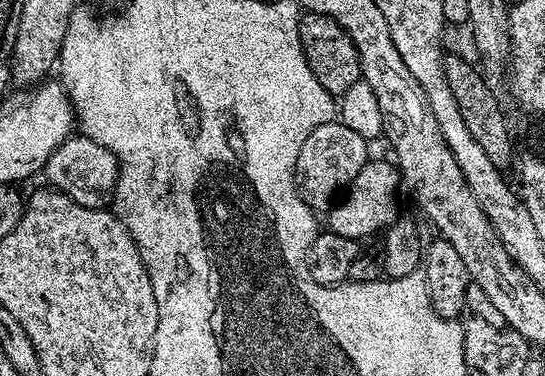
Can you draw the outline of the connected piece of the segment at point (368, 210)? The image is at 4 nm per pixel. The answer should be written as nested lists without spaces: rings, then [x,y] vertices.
[[[367,160],[364,168],[360,168],[360,172],[350,181],[341,197],[331,205],[328,211],[329,233],[365,240],[369,234],[374,234],[377,230],[378,233],[385,231],[387,226],[398,221],[400,217],[400,211],[398,211],[400,171],[393,161],[374,161]]]

